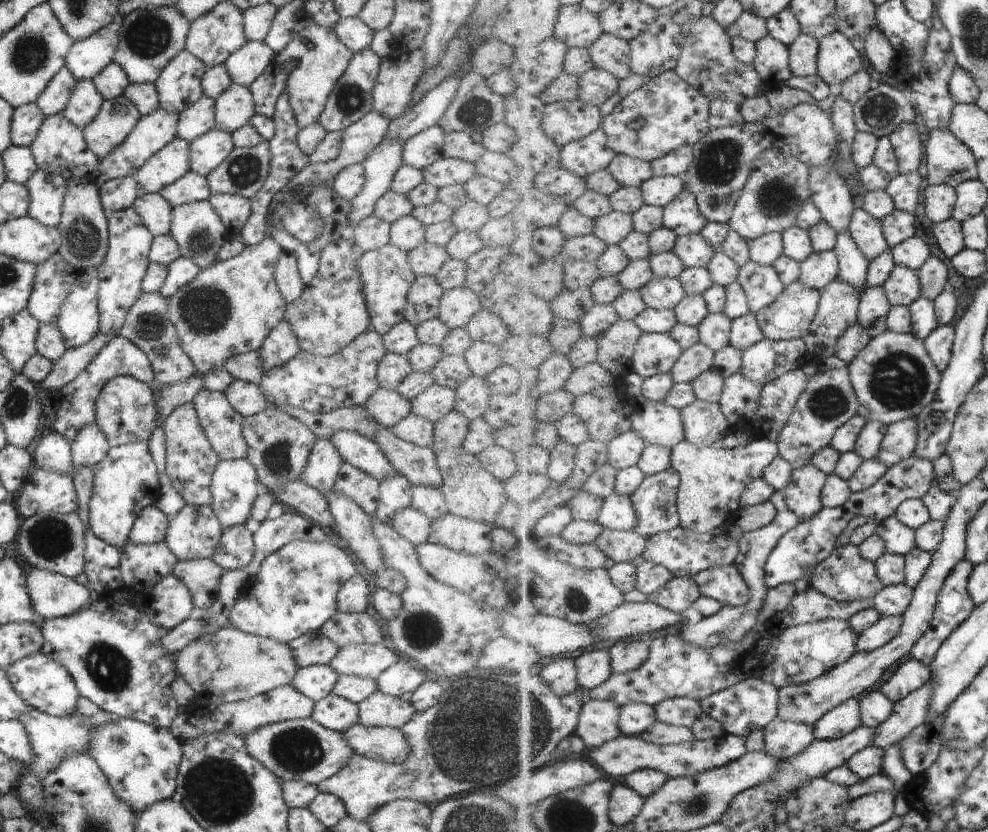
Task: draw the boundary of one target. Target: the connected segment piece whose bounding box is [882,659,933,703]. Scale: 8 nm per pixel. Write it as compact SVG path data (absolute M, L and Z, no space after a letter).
M910 659L902 664L895 674L885 683L882 691L898 703L906 699L918 688L926 686L933 678L931 666L927 666L917 659Z

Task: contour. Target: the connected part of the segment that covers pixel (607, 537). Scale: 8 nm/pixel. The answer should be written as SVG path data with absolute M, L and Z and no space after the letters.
M604 528L597 546L616 563L641 561L646 552L648 537L637 531Z

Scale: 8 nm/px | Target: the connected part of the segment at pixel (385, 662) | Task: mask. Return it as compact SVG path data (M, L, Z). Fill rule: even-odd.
M388 643L350 644L338 647L334 660L330 660L338 674L360 676L377 681L378 676L399 662L400 658L393 652Z

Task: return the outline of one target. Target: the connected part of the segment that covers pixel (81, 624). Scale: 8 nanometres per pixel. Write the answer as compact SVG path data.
M99 599L94 606L82 608L64 618L44 619L42 622L44 656L52 658L73 677L78 692L99 706L110 716L138 720L160 728L169 729L178 716L180 706L174 699L170 684L177 678L174 656L162 648L162 638L168 629L156 626L144 609L134 609L130 603L110 604Z

